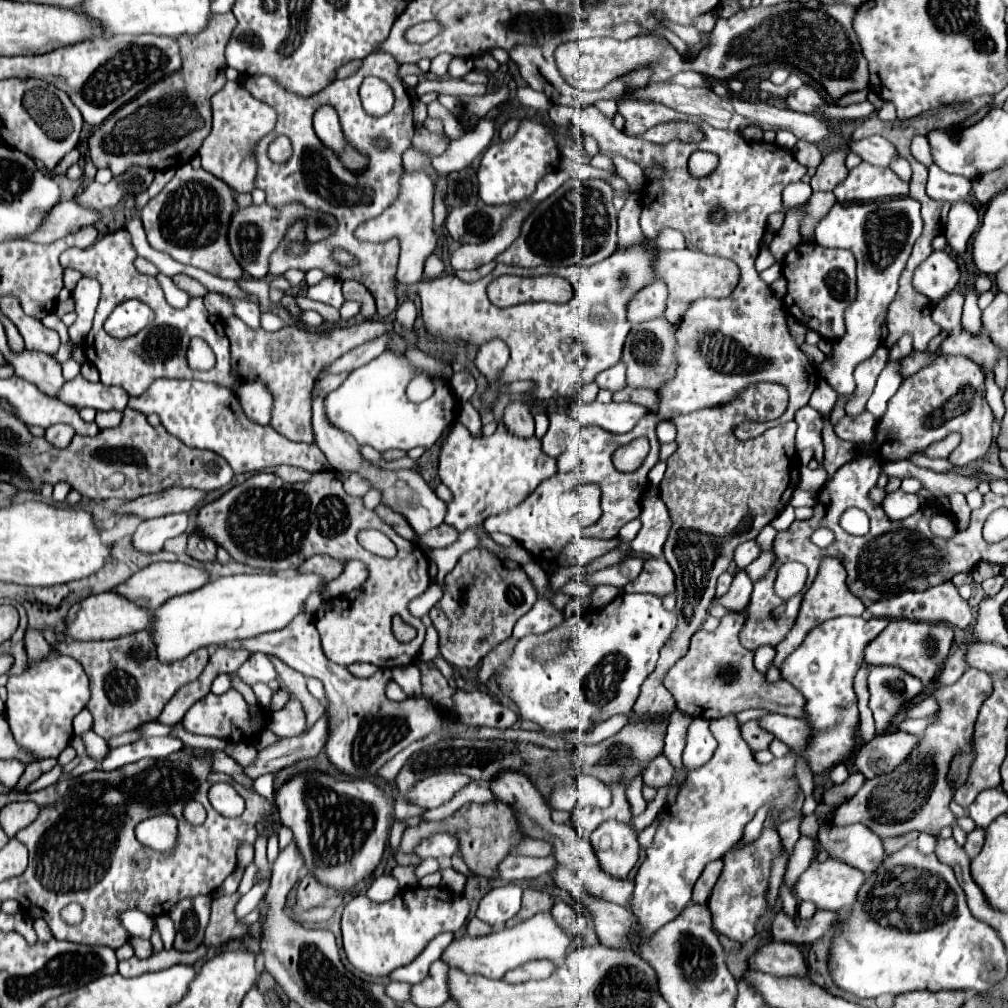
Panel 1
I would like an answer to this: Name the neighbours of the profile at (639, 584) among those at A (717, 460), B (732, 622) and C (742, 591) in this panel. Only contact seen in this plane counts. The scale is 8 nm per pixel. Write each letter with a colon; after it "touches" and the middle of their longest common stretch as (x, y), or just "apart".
A: touches (672, 572)
B: apart
C: apart

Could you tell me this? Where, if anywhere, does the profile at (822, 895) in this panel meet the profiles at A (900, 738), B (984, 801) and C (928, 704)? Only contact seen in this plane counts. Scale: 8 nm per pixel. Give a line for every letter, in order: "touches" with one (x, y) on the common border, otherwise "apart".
A: apart
B: apart
C: apart

